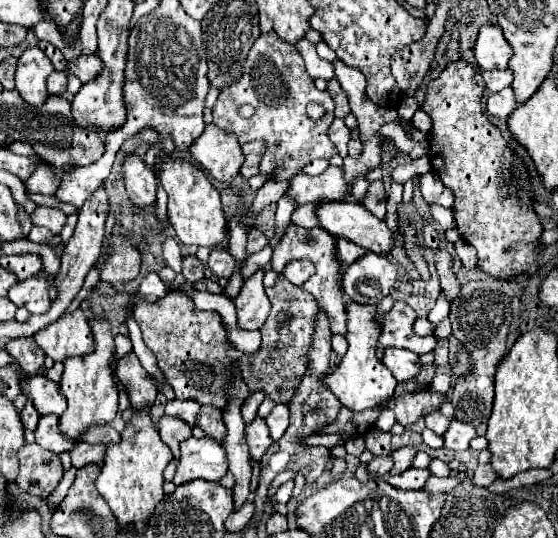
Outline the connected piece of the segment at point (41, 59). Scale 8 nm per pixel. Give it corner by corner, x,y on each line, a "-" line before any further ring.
28,48
18,60
16,90
32,106
46,102
46,78
54,72
50,58
40,48

